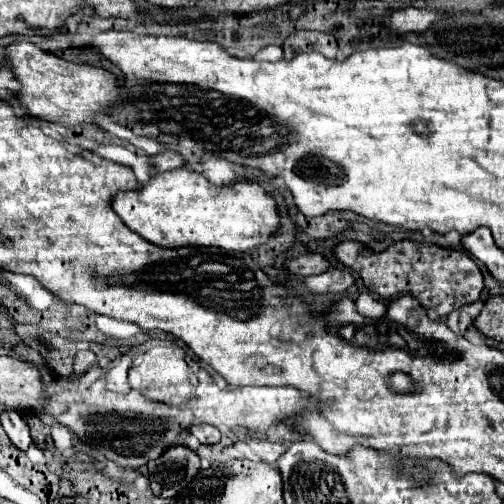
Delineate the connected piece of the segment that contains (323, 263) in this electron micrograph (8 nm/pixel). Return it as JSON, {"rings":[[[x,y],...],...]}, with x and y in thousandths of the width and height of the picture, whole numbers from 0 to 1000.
{"rings":[[[601,504],[577,516],[565,516],[569,540],[585,548],[617,548],[617,544],[637,544],[653,532],[653,520],[637,504]]]}

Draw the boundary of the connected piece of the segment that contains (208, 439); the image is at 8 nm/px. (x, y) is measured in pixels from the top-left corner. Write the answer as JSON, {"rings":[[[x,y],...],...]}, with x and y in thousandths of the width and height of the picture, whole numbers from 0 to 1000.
{"rings":[[[395,841],[395,845],[383,845],[375,849],[383,865],[395,869],[399,881],[431,881],[438,873],[438,857],[435,849],[419,845],[419,841]]]}

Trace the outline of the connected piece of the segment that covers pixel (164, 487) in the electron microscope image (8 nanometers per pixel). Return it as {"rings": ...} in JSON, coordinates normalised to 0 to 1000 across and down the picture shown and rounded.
{"rings":[[[339,885],[327,893],[327,905],[304,913],[292,929],[308,984],[335,988],[391,944],[395,905],[375,885]]]}

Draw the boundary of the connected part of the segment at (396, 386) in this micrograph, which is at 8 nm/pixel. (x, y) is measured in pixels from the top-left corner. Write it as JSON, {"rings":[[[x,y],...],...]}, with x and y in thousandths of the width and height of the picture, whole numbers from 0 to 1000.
{"rings":[[[780,738],[772,746],[772,758],[768,762],[772,762],[772,770],[780,778],[823,778],[827,774],[823,758],[804,738]]]}

